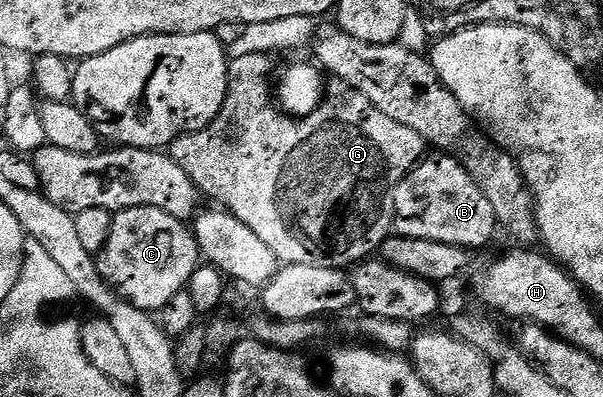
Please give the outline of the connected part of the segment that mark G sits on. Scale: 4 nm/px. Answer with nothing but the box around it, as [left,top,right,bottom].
[167,53,428,269]

